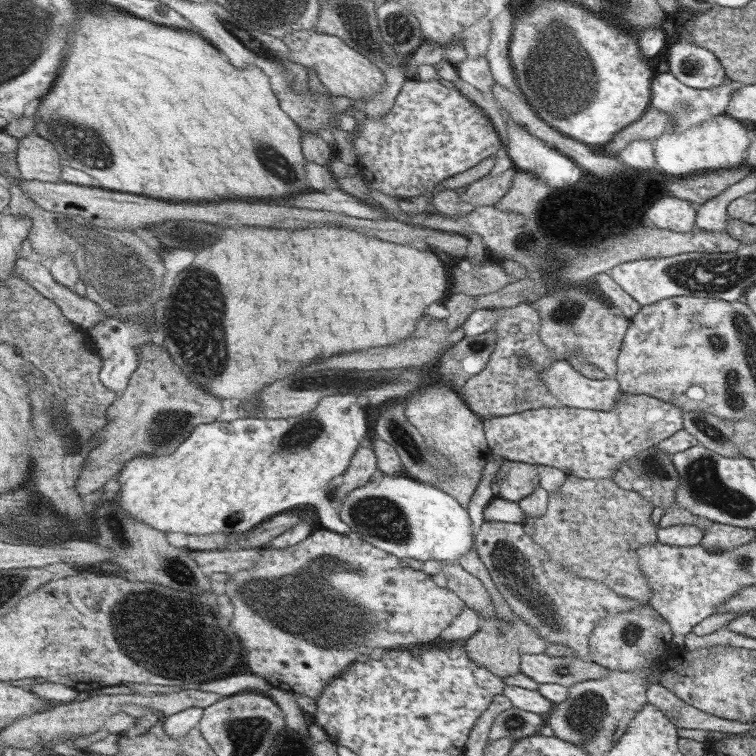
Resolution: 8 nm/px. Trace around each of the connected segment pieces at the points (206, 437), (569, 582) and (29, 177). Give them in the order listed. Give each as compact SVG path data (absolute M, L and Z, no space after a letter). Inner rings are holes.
M343 392L323 396L311 414L295 418L241 418L233 422L199 424L173 454L145 454L127 464L119 478L121 506L137 520L151 524L157 530L183 532L187 536L207 536L213 532L243 536L259 524L281 516L285 510L297 512L301 508L315 508L319 528L353 538L347 526L341 524L339 514L331 508L325 486L333 482L333 476L347 470L359 440L365 436L365 412L357 404L359 400L355 394Z
M483 522L475 536L475 550L509 610L525 624L533 626L547 644L569 646L577 658L583 660L589 658L589 634L595 630L599 620L609 614L621 614L639 604L647 604L625 600L599 582L557 570L533 544L523 524Z
M37 132L25 134L17 142L15 162L23 182L63 182L61 152Z

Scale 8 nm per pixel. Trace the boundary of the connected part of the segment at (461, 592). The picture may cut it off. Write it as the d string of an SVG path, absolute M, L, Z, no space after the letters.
M439 562L439 572L445 578L445 588L455 592L457 598L461 602L465 602L467 608L475 610L479 614L479 618L493 618L493 608L489 602L489 596L485 594L483 586L479 584L477 578L473 578L471 574L467 574L465 570L461 570L455 562Z

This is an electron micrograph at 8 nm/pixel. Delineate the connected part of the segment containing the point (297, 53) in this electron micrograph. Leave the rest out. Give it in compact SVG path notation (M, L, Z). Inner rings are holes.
M315 28L309 30L295 30L293 34L283 38L283 44L287 46L287 54L291 62L305 66L307 70L315 72L315 76L321 80L321 86L327 90L327 94L333 96L343 96L349 100L359 100L359 98L371 98L379 92L379 88L385 84L383 74L377 70L369 58L363 58L361 52L349 48L341 38L317 32Z

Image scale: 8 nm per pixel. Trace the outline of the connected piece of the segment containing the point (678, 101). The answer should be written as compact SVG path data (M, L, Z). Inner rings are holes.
M665 72L665 74L657 74L651 82L651 106L655 110L663 110L663 112L671 114L671 118L675 122L675 128L687 130L691 126L699 126L701 122L707 122L707 118L713 118L715 114L721 114L729 106L731 96L735 92L739 92L741 86L743 86L741 82L733 82L731 76L725 76L723 82L715 88L693 90L693 88L687 88L687 86L679 84L679 80L675 80L669 72Z

